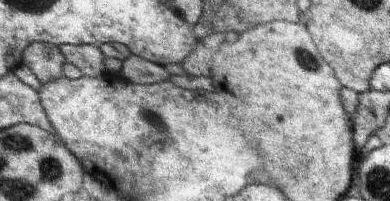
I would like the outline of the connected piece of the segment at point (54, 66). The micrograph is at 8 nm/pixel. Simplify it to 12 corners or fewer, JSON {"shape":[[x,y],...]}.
{"shape":[[46,42],[27,45],[21,53],[41,83],[63,76],[65,57]]}

